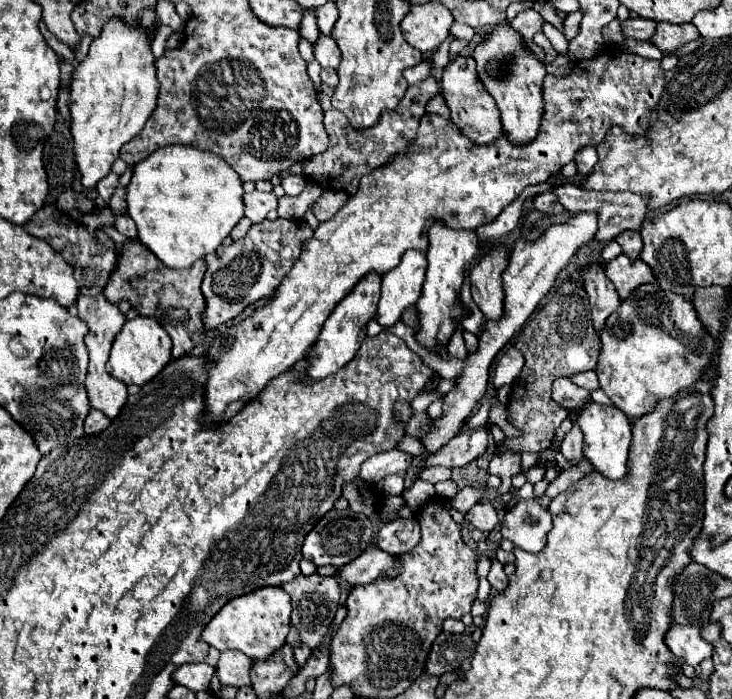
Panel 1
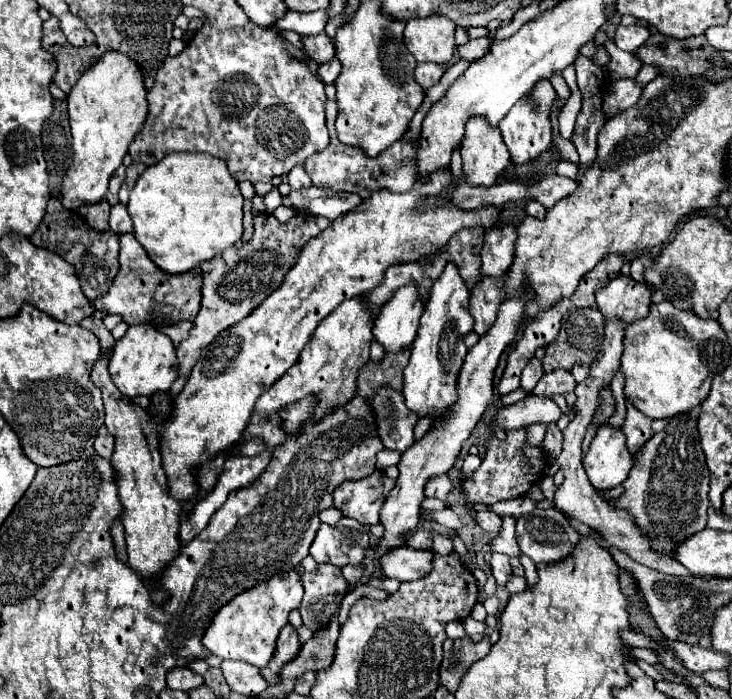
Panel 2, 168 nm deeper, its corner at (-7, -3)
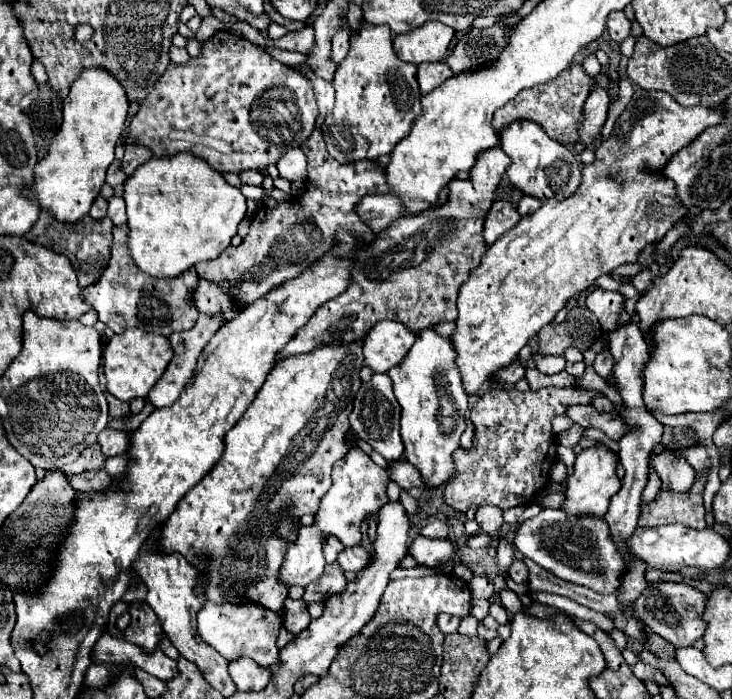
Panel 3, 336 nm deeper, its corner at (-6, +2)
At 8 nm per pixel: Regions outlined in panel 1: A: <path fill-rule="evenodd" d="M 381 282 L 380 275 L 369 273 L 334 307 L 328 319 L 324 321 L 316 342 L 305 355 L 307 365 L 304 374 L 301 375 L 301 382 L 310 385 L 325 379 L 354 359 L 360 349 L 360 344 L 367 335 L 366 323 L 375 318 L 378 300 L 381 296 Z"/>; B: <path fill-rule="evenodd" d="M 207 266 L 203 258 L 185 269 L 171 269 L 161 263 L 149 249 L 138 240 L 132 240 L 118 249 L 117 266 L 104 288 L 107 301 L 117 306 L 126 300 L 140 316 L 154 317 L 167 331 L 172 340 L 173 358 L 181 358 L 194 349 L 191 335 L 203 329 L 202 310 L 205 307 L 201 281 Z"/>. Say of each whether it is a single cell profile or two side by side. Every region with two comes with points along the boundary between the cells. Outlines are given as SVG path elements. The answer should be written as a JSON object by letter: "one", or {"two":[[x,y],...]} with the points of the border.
{"A":"one","B":"one"}

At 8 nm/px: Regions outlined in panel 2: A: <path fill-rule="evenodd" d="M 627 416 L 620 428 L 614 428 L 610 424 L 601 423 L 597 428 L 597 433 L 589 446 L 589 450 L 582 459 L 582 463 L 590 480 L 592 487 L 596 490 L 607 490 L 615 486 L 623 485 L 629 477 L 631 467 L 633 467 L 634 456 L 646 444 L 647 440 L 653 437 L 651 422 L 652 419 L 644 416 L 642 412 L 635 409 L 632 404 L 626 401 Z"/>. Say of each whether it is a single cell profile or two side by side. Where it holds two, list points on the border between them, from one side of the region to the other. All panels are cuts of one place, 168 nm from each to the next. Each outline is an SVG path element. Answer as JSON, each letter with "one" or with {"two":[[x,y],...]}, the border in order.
{"A":{"two":[[621,427],[626,438],[625,445],[633,456]]}}

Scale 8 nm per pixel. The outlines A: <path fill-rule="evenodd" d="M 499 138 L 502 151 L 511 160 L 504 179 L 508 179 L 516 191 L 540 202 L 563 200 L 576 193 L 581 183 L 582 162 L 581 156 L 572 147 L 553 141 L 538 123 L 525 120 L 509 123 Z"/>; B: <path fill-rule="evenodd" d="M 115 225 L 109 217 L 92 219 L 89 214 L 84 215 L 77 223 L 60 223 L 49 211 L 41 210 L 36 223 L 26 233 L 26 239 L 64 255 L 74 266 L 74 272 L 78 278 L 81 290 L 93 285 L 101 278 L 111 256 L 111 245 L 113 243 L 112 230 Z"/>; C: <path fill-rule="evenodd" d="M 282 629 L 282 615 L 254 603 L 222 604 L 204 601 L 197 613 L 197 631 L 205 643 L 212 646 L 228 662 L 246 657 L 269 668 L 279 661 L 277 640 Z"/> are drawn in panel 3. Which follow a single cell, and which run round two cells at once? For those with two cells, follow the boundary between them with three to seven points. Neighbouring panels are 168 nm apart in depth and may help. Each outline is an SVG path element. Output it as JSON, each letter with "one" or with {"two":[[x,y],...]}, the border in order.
{"A":"one","B":"one","C":"one"}

